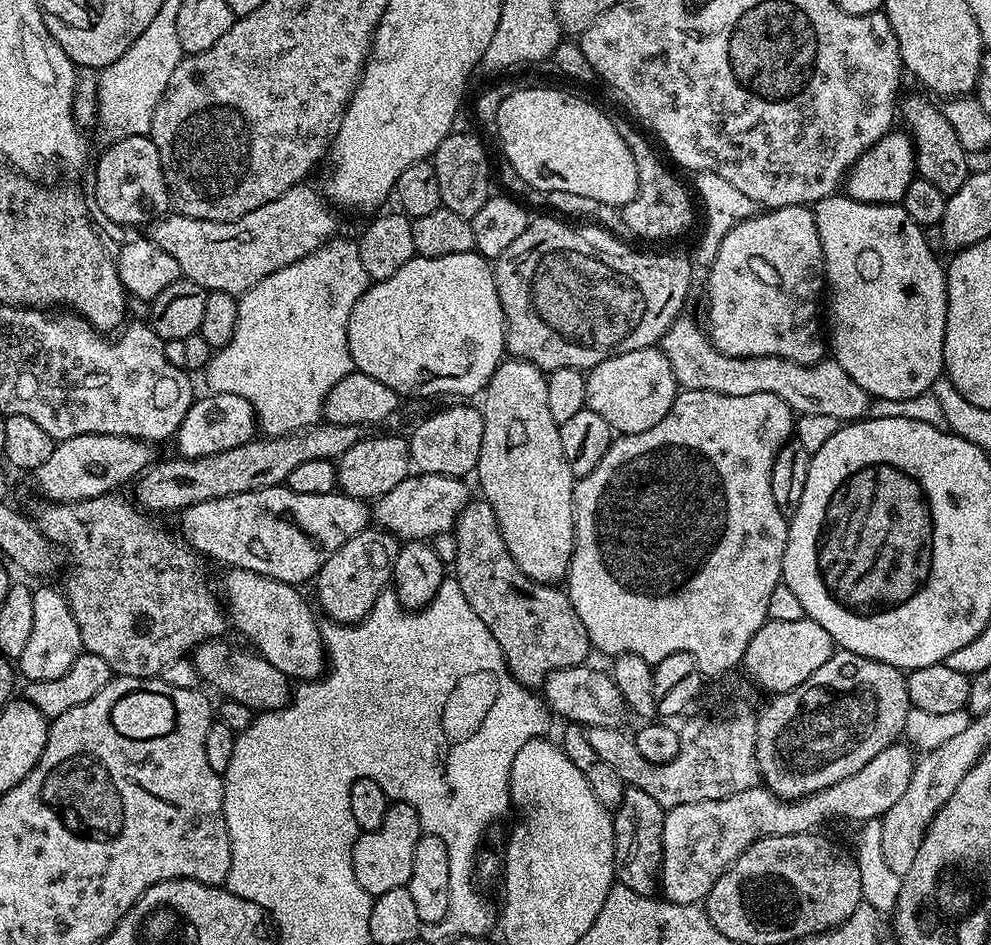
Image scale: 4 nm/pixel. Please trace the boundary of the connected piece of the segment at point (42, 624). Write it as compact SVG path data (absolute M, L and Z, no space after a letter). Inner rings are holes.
M36 588L34 598L34 627L30 639L18 661L18 672L25 681L42 678L62 678L70 666L74 666L74 658L82 651L82 638L78 634L78 622L74 622L68 599L63 591L56 588Z

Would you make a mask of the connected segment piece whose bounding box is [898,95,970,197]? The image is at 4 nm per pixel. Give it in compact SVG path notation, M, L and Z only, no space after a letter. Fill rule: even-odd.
M927 95L924 96L908 96L905 100L903 97L898 104L898 116L901 121L904 119L903 127L910 133L910 148L913 153L916 151L919 179L931 182L937 190L942 190L944 196L950 197L959 190L962 182L966 182L970 171L970 156L964 151L961 142L958 142L958 137L943 111L939 107L935 108L927 100Z

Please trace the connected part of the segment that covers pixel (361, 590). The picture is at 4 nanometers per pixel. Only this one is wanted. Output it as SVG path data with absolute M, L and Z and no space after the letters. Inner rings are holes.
M367 526L354 534L334 554L330 554L314 579L319 611L337 624L358 624L370 614L374 602L389 587L402 544L397 537L379 526Z

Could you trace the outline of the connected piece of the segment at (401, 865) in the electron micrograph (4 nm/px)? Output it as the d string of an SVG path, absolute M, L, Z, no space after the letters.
M389 803L382 826L378 826L378 830L360 832L354 842L352 865L358 886L362 886L362 890L366 890L373 898L386 894L386 890L405 887L414 866L414 846L418 846L421 835L420 819L414 806Z

